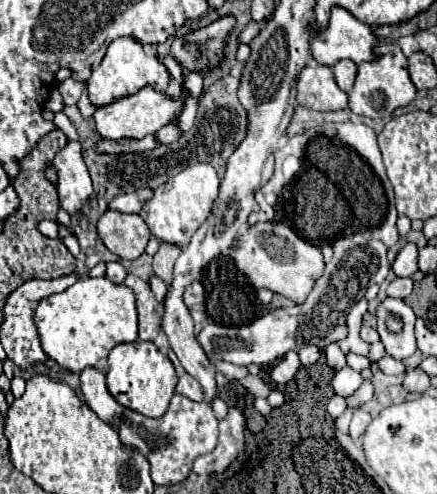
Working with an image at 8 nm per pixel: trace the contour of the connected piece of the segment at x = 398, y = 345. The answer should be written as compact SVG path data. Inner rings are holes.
M385 298L379 304L375 316L377 330L387 354L393 356L395 360L409 358L417 350L413 334L415 324L413 310L399 298Z

